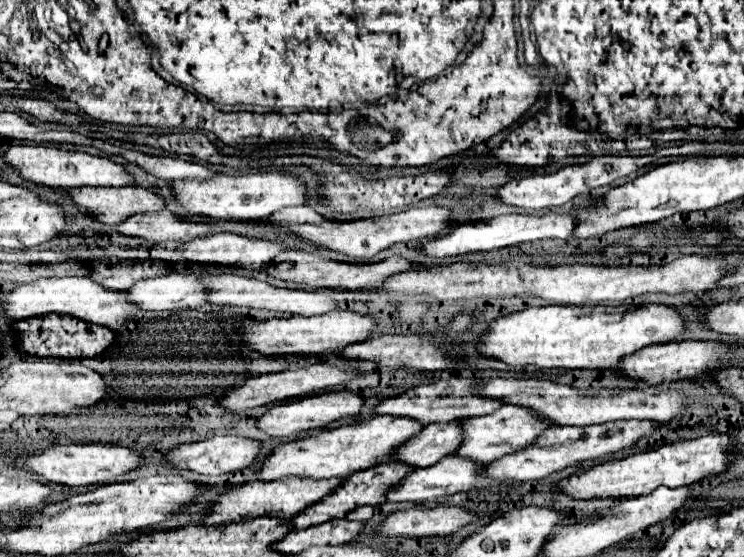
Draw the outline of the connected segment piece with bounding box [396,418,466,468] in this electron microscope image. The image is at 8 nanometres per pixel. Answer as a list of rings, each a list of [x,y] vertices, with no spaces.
[[[466,418],[426,426],[424,432],[420,432],[420,434],[414,436],[414,438],[410,438],[410,440],[398,450],[396,460],[402,460],[402,462],[406,462],[406,464],[414,464],[416,468],[428,468],[428,466],[436,464],[438,460],[442,460],[444,456],[456,454],[456,450],[462,446],[462,424],[464,424],[464,422],[466,422]]]

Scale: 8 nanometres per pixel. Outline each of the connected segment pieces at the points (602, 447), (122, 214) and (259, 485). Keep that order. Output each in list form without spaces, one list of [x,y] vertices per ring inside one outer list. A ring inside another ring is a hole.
[[[614,420],[594,426],[556,426],[546,430],[530,448],[490,462],[486,472],[496,480],[506,480],[506,478],[520,482],[540,480],[568,466],[576,466],[576,462],[606,460],[608,456],[622,452],[624,448],[632,448],[640,438],[652,436],[656,430],[662,428],[664,428],[662,422],[650,422],[650,420]]]
[[[144,186],[76,188],[70,194],[80,210],[94,214],[100,222],[114,228],[138,212],[156,212],[164,208],[164,198]]]
[[[286,476],[282,480],[272,480],[272,482],[246,482],[236,490],[230,490],[226,494],[222,494],[216,500],[216,506],[212,508],[212,516],[208,516],[204,520],[204,524],[228,524],[228,522],[236,522],[236,520],[250,520],[250,518],[258,518],[258,516],[278,516],[278,518],[294,518],[298,516],[298,512],[304,512],[306,508],[310,508],[310,504],[316,504],[318,500],[322,500],[322,496],[330,496],[330,492],[334,492],[334,488],[338,488],[338,484],[342,484],[342,480],[346,478],[330,478],[330,480],[308,480],[308,478],[300,478],[300,476]]]

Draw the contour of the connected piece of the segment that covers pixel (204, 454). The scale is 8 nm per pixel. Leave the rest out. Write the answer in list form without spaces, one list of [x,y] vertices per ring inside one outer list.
[[[212,436],[202,442],[186,444],[168,454],[168,460],[182,468],[182,470],[194,470],[200,474],[226,474],[226,472],[240,472],[250,468],[258,458],[262,456],[262,442],[254,438],[244,436]]]

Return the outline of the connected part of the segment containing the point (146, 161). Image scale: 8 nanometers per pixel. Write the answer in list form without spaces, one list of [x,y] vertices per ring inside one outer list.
[[[132,150],[132,162],[142,166],[146,172],[154,174],[160,180],[180,180],[180,178],[206,178],[206,176],[216,176],[218,172],[198,164],[198,162],[188,162],[176,156],[154,156],[154,154],[144,154]]]

